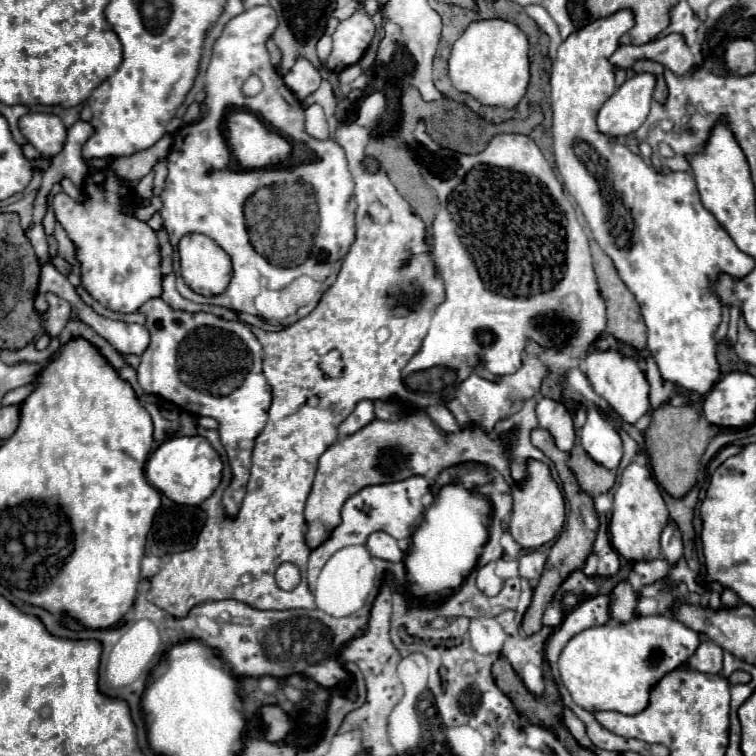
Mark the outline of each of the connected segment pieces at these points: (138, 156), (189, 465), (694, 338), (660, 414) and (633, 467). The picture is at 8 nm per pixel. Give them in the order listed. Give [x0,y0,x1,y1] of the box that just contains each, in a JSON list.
[[111,133,171,185],[145,435,223,505],[551,9,755,395],[645,403,719,497],[609,463,669,561]]

